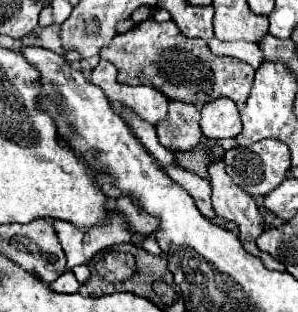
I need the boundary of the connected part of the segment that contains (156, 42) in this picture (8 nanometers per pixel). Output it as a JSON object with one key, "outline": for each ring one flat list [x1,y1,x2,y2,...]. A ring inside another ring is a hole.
{"outline":[[148,18,140,22,140,26,118,34,106,48,102,48,100,56,118,68,118,80,124,84,150,84,170,100,194,106,214,102,220,96,232,98,236,104,244,104,256,74,250,64,238,58,212,54,202,38,182,36,172,20,156,22,154,18]]}

